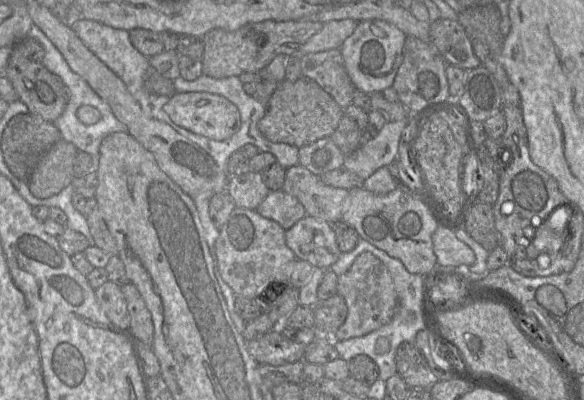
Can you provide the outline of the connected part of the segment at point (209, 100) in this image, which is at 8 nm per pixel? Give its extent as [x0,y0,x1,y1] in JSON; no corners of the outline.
[163,93,241,141]

